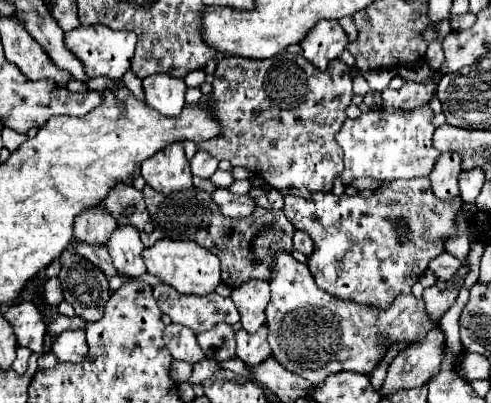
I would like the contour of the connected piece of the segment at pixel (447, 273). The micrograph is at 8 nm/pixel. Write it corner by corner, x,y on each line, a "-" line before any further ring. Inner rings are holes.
442,252
440,256
436,256
434,260
430,260
430,264
428,264
428,268
434,272
434,276
438,278
438,280
442,280
442,282
448,282
454,274
456,274
456,270
462,266
462,262
460,260
456,260
452,254
448,254
448,252

